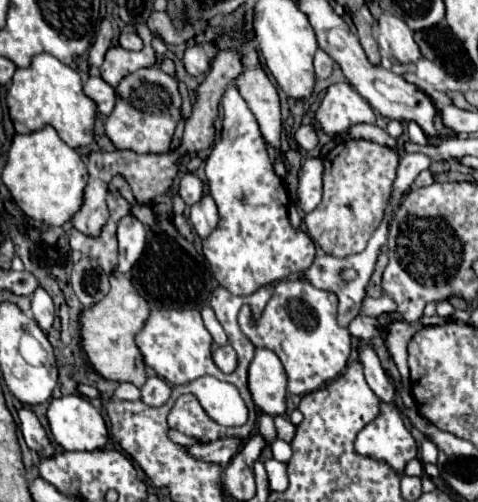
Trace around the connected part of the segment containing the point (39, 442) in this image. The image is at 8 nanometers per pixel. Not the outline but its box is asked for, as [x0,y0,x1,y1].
[19,408,55,458]

